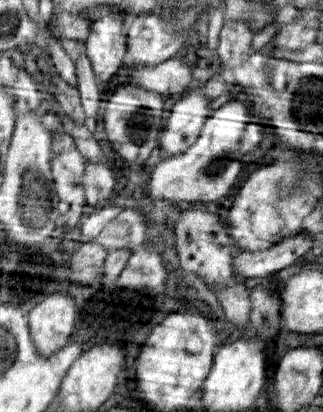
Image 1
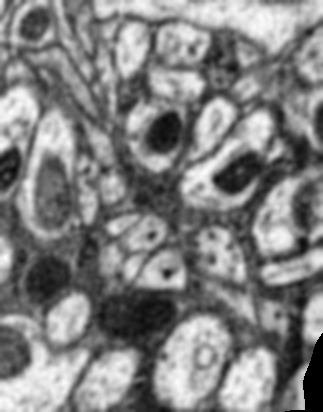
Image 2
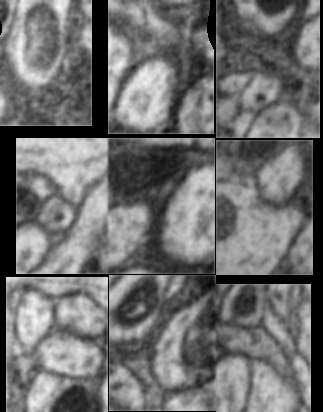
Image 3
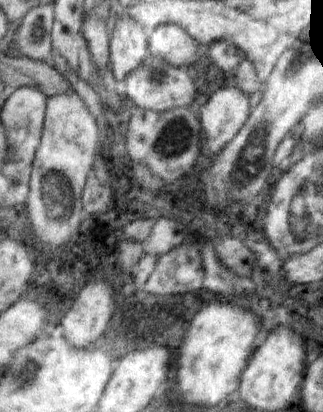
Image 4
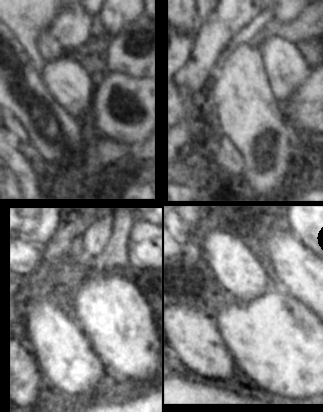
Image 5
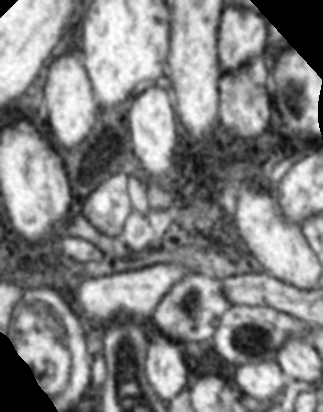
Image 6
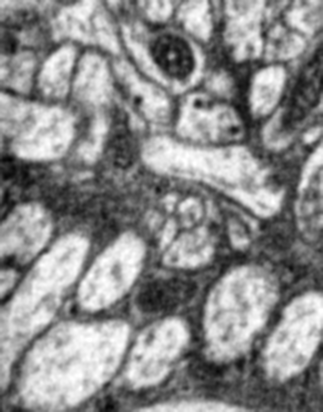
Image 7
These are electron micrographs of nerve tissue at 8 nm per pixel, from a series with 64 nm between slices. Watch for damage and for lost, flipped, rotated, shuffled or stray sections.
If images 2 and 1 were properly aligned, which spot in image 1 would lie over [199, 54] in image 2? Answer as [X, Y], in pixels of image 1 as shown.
[179, 43]

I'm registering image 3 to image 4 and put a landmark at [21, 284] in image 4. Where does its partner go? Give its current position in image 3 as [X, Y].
[4, 114]

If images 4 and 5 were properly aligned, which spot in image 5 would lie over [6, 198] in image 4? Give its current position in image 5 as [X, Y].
[318, 153]

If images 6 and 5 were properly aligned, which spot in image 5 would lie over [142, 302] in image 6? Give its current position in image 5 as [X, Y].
[87, 143]

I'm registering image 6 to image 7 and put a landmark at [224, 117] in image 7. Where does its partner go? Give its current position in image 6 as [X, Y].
[173, 332]

